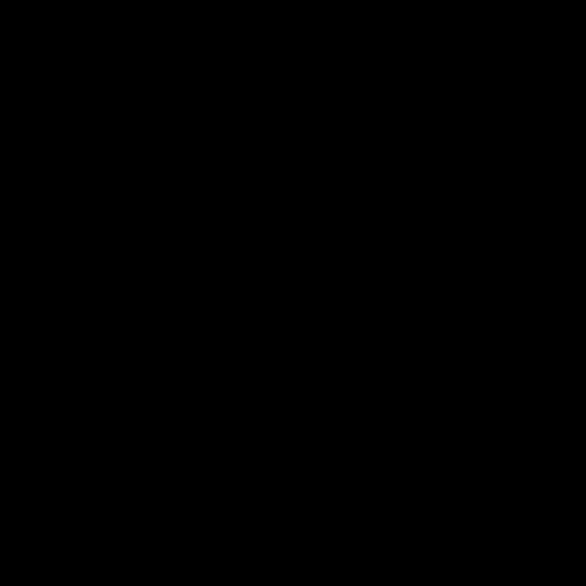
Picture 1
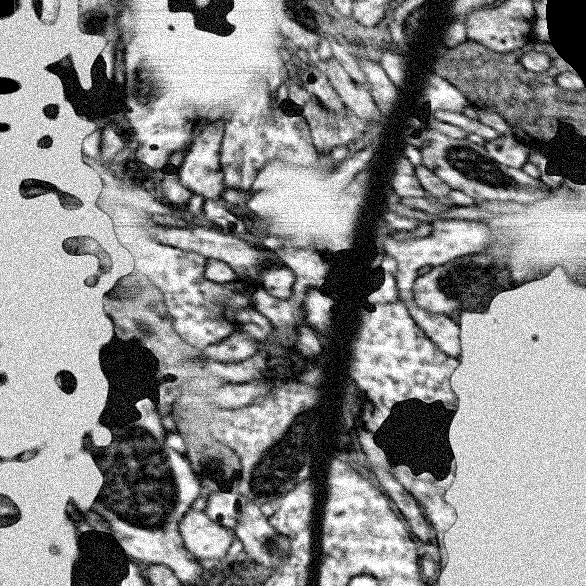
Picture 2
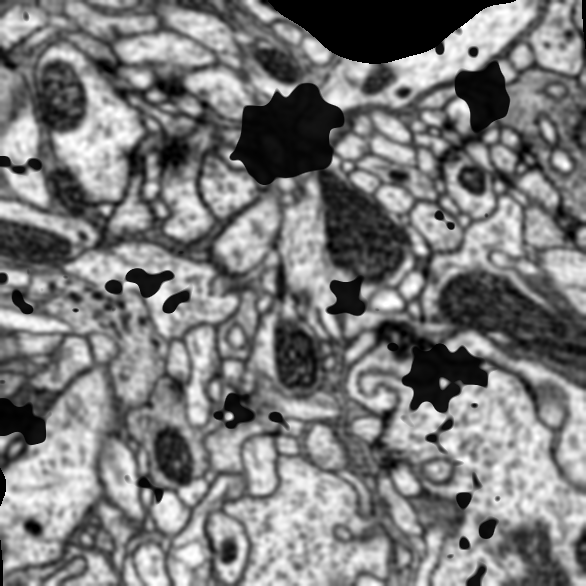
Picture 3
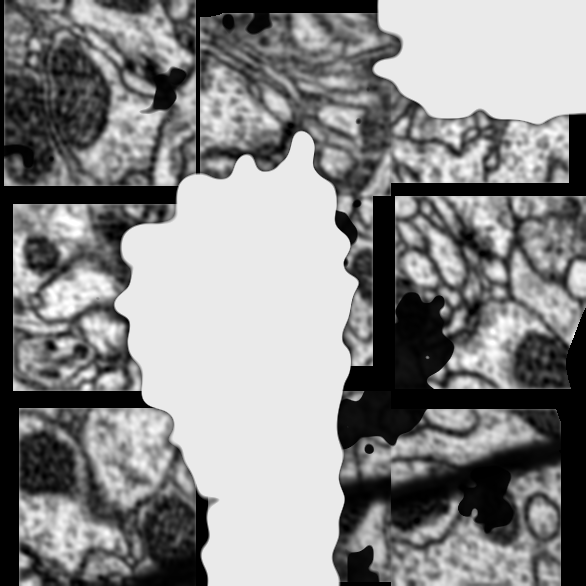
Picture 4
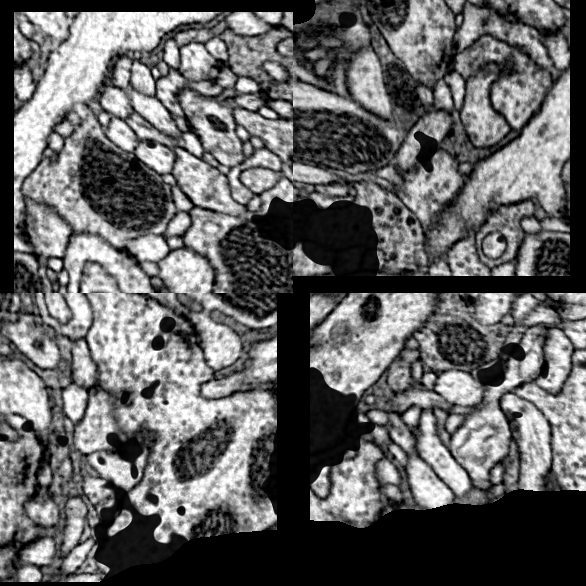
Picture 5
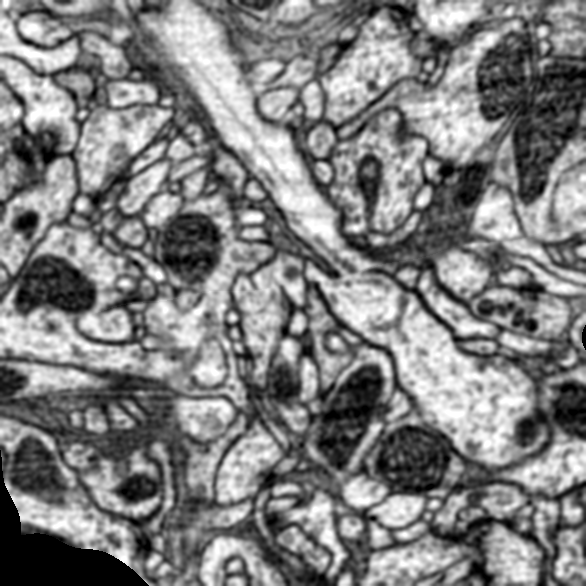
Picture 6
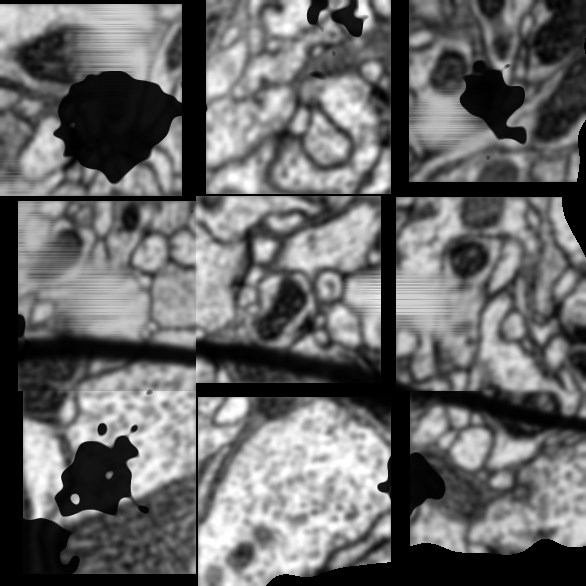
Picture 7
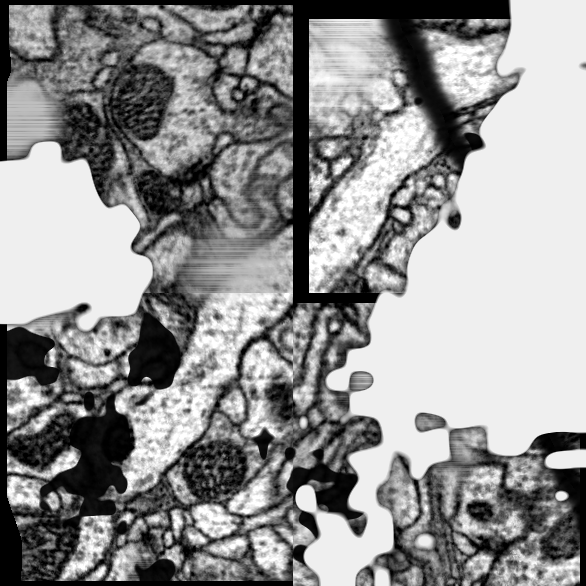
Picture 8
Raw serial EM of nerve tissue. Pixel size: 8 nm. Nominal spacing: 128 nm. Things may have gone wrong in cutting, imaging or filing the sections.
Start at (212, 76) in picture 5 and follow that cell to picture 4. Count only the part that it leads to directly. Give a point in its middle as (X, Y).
(428, 123)

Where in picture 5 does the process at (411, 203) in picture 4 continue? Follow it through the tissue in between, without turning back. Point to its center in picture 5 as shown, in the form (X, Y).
(141, 78)

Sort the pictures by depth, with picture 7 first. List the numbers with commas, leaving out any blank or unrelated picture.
7, 2, 3, 5, 8, 6, 4

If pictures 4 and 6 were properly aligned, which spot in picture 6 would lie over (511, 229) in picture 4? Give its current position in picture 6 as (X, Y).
(65, 179)

